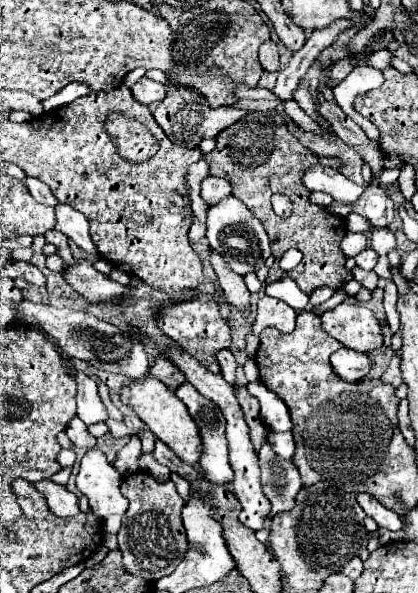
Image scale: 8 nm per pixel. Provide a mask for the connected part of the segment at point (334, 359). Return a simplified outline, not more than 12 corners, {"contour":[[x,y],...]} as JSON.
{"contour":[[346,346],[330,356],[332,370],[346,382],[364,378],[372,362]]}

